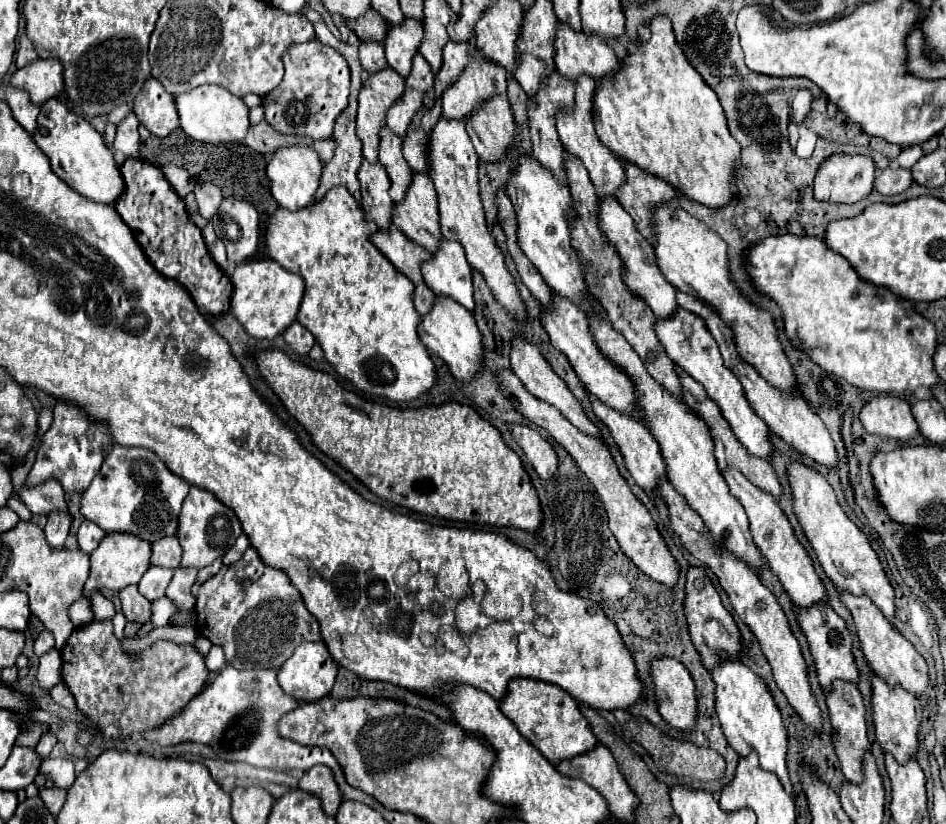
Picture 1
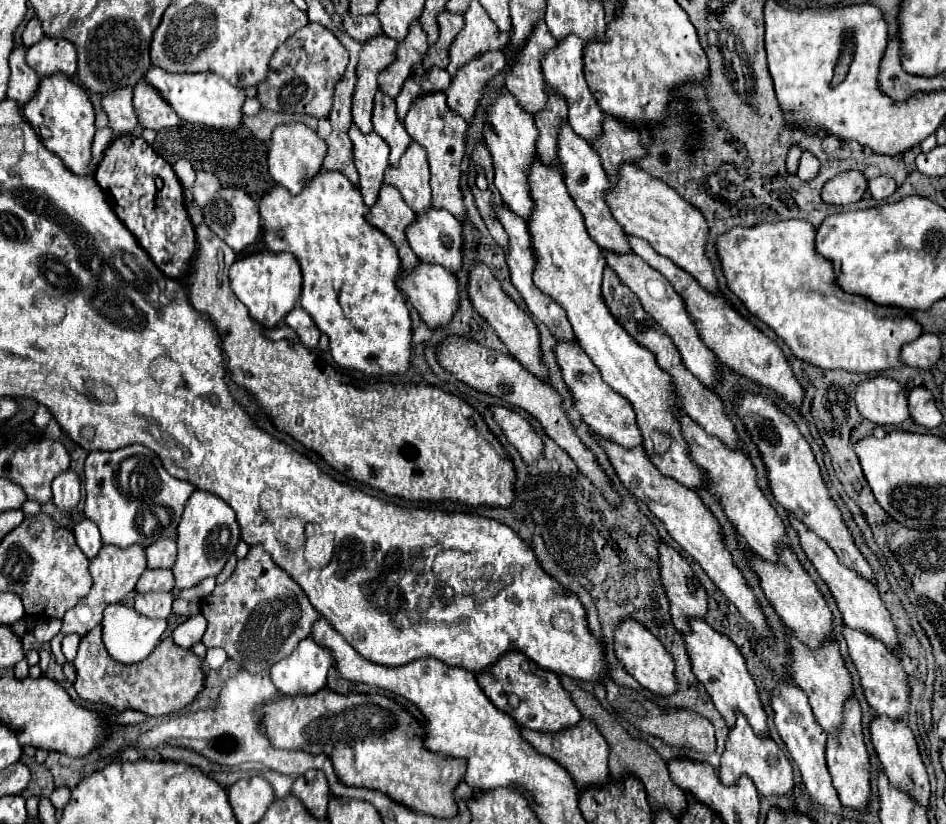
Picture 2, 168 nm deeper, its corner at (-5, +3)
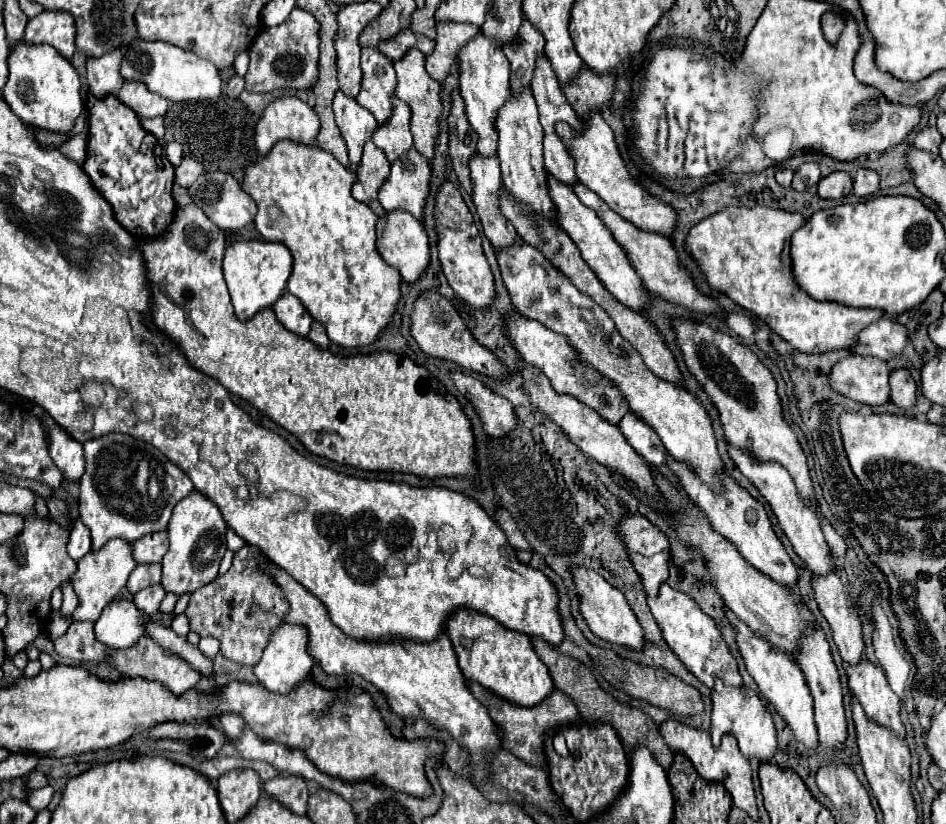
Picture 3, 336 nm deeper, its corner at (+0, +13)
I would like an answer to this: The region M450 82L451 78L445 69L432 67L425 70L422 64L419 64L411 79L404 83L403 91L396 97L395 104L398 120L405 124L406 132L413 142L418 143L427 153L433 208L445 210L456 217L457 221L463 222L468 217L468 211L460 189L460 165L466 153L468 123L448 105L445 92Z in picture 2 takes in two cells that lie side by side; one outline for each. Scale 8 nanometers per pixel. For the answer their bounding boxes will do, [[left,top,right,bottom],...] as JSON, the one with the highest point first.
[[395,64,451,124],[405,92,468,222]]

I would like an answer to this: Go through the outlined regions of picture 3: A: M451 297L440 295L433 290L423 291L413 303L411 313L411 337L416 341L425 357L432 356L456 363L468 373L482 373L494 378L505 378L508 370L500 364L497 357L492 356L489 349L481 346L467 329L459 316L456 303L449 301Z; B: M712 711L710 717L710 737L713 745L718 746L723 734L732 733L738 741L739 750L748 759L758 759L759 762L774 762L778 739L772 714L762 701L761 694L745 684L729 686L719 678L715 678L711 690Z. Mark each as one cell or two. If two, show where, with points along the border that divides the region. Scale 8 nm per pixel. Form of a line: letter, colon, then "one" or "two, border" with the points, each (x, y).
A: one
B: one

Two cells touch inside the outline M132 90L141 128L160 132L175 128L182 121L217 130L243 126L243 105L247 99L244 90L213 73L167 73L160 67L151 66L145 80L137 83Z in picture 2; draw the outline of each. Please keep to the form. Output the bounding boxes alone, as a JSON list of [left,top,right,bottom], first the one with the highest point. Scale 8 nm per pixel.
[[145,66,246,130],[133,80,181,132]]

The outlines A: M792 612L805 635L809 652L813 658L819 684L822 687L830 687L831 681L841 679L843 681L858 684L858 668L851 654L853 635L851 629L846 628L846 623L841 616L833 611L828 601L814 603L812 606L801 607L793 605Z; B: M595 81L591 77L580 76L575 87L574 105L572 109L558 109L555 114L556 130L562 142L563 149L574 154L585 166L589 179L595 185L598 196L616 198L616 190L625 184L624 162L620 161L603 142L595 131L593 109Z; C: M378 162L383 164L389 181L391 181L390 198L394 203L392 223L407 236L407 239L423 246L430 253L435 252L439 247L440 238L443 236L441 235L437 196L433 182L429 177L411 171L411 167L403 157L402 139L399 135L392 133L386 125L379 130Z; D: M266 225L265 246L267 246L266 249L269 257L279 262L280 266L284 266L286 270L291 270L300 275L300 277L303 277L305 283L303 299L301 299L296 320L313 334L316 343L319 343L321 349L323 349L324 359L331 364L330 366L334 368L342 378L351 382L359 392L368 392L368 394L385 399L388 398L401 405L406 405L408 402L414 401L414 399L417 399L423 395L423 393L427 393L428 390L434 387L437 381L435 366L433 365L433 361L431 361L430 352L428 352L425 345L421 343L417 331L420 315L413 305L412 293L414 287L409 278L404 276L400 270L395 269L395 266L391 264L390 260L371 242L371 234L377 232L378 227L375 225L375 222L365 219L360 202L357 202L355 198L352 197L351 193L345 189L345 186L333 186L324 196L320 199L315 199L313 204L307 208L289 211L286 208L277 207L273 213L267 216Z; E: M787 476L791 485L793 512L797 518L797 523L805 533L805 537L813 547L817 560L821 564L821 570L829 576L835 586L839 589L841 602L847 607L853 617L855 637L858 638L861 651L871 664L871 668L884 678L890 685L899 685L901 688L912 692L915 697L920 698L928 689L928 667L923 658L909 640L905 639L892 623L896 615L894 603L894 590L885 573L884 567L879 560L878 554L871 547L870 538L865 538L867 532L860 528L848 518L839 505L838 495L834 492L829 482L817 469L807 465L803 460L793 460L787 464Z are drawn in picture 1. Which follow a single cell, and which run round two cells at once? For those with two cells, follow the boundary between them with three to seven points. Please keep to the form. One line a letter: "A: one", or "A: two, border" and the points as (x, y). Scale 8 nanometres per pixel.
A: one
B: one
C: two, border (412, 171), (409, 187), (401, 200), (394, 203)
D: one
E: two, border (839, 589), (844, 588), (854, 595), (866, 595), (891, 623)

